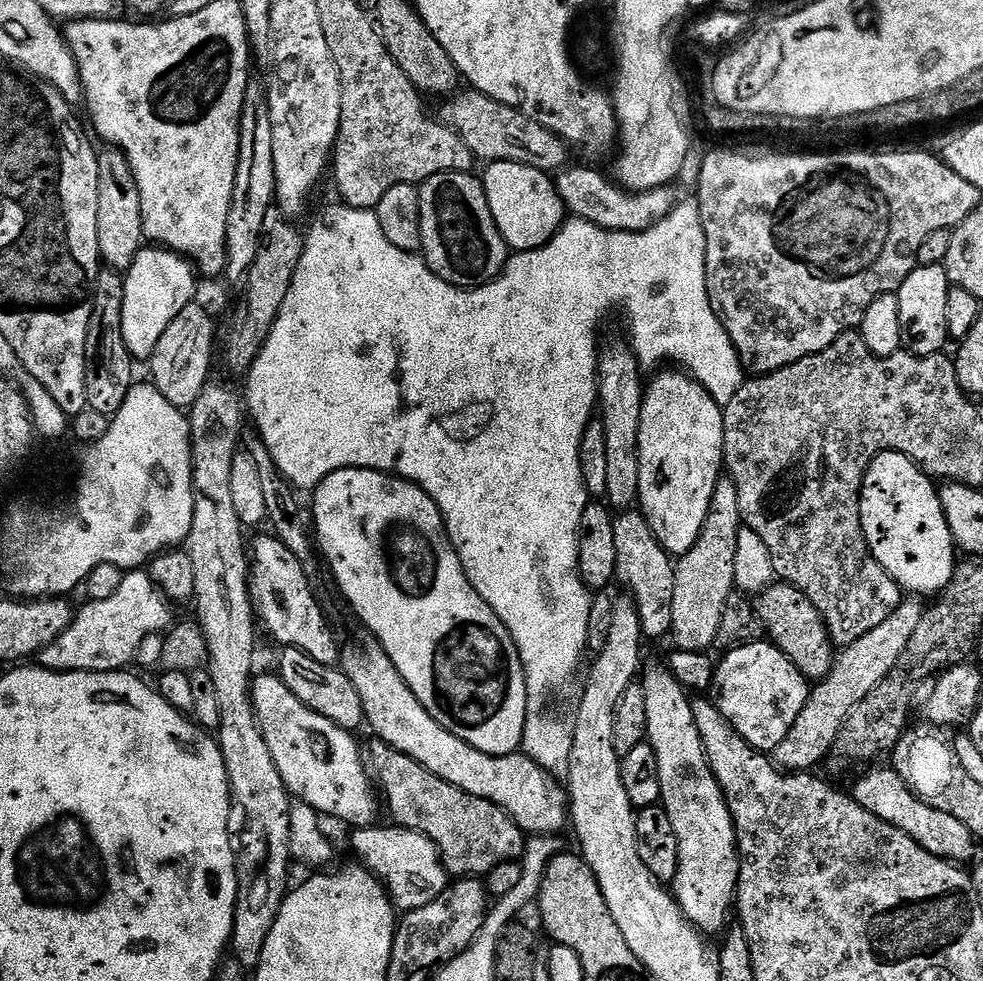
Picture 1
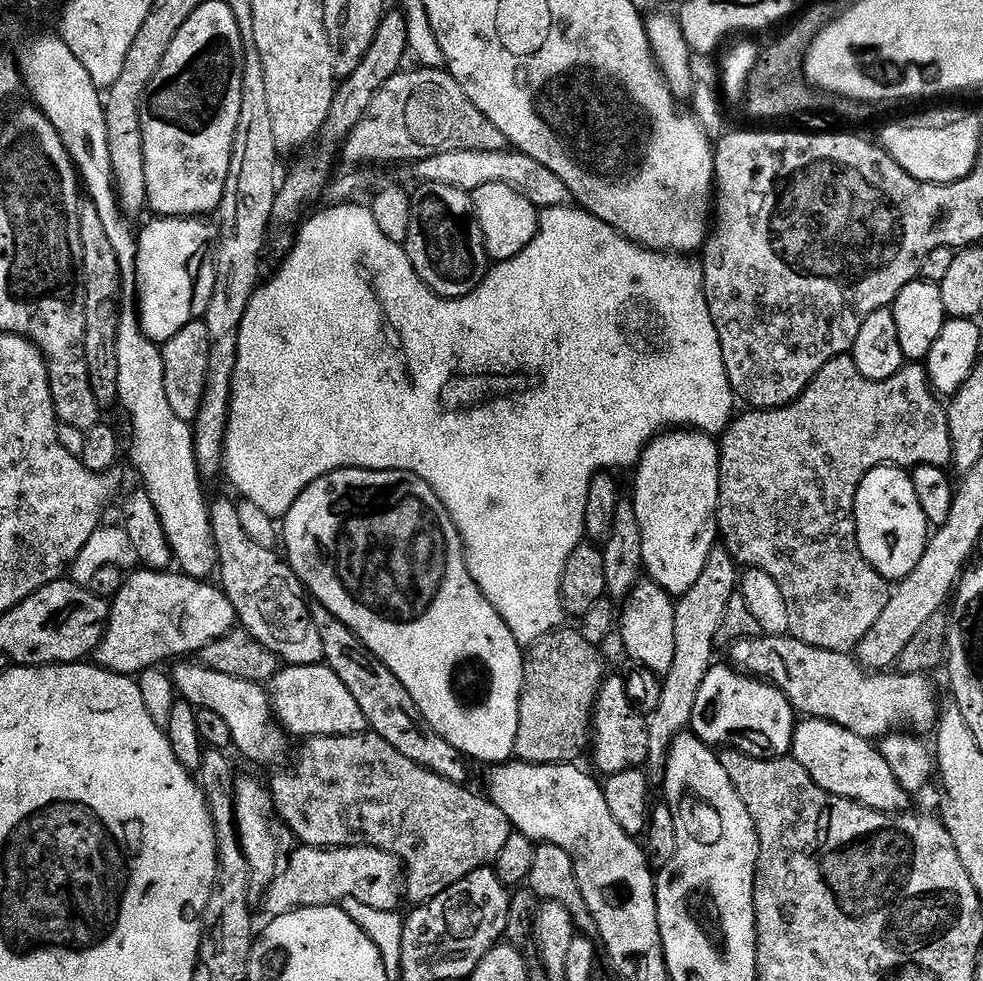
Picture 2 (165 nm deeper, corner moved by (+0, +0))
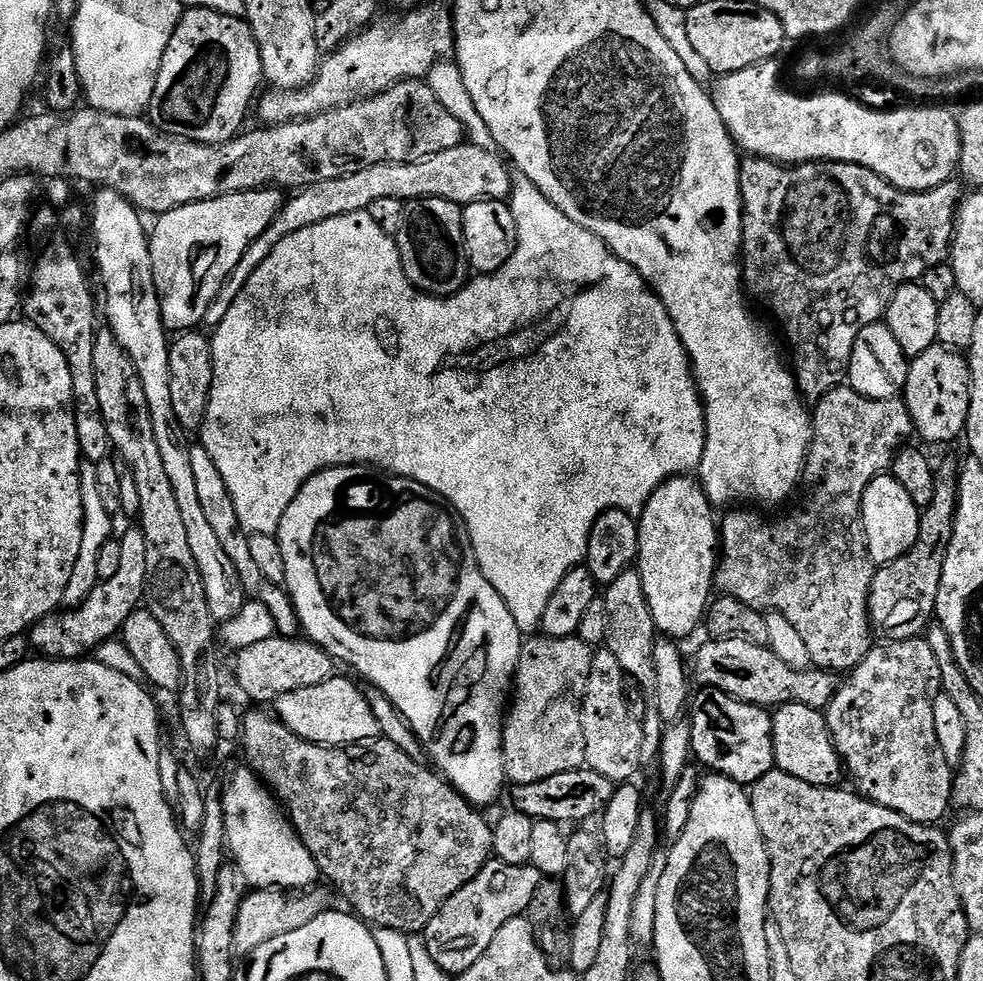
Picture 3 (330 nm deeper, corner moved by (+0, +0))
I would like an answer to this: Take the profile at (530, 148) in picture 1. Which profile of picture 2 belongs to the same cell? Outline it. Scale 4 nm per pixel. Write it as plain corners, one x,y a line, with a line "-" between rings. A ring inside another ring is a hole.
413,67
413,72
401,70
394,78
374,94
374,102
370,102
370,110
354,126
348,141
344,143
342,156
345,156
352,164
360,164
365,160
368,164
388,164
391,160
410,160
410,162
422,161
434,155
446,154
450,151
478,151
478,152
502,152
505,151
506,141
500,130
494,126
466,98
462,86
444,68

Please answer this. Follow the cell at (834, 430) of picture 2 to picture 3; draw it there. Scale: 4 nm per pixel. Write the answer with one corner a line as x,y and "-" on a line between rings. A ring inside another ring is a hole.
841,386
830,390
814,404
812,447
804,463
803,479
816,484
797,512
777,520
763,520
758,513
732,510
718,524
718,548
722,555
716,565
715,589
736,597
752,609
782,613
804,639
811,665
833,674
852,671
874,647
874,629
868,614
870,586
876,568
868,553
860,518
866,486
885,475
896,461
896,454
913,439
914,425
903,399
875,400

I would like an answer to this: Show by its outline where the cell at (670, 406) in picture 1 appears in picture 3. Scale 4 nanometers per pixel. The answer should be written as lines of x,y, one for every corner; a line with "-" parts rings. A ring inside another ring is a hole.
691,475
672,476
669,480
665,480
662,486
658,486
658,490
654,490
654,494
646,502
643,512
639,513
638,523
640,526
640,553
636,556
636,564
642,578
642,590
646,590
646,602
650,606
650,614
656,623
657,633
664,638
681,638
680,636
688,636
696,627
701,627
702,621
705,619
708,605
714,596
714,581
716,579
716,565
718,563
718,520
712,517
714,505
708,501
708,496
704,493
704,488
700,485
699,479
693,478

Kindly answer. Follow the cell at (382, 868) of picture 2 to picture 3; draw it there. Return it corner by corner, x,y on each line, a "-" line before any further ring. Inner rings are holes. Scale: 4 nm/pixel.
257,888
245,896
238,912
238,922
234,932
236,955
247,958
258,946
270,942
270,938
278,938
282,934
290,934
290,930
302,930
306,922
318,918
326,910
324,904
328,896
317,890
281,890
278,888

